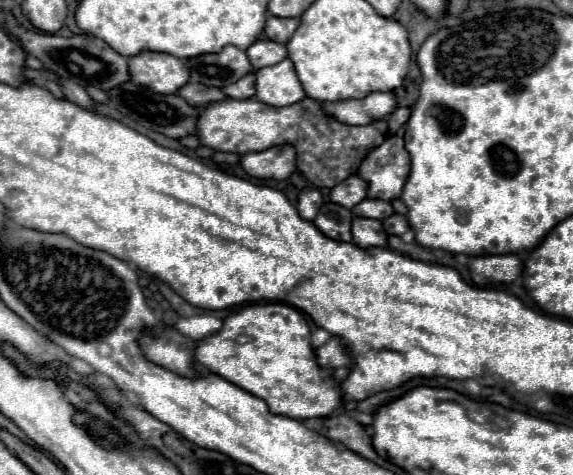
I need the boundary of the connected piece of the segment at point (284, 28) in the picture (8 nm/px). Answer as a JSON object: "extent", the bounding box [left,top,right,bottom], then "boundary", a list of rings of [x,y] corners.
{"extent":[269,16,299,44],"boundary":[[[269,16],[269,40],[275,40],[279,44],[285,44],[295,28],[299,26],[299,18],[277,18],[277,16]]]}

